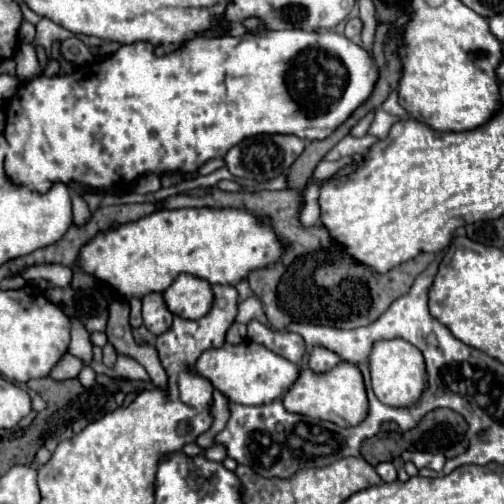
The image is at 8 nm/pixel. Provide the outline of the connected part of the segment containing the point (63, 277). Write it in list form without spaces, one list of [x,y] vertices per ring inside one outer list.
[[[36,264],[36,266],[28,266],[20,272],[20,276],[24,280],[48,280],[56,286],[70,286],[72,282],[72,270],[68,266],[60,266],[60,264]]]

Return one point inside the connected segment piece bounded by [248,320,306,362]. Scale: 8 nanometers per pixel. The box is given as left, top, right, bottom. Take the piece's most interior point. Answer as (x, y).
(289, 345)

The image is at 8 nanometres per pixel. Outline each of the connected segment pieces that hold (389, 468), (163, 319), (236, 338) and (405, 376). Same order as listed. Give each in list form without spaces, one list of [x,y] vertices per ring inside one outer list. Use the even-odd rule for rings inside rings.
[[[390,462],[378,464],[378,466],[376,466],[376,472],[378,472],[378,476],[382,478],[382,482],[386,482],[386,484],[390,484],[390,482],[396,480],[396,468],[394,468],[394,464],[390,464]]]
[[[162,292],[146,294],[142,298],[142,318],[144,318],[144,326],[152,334],[162,334],[162,332],[166,332],[172,326],[170,312],[166,308]]]
[[[234,322],[234,324],[230,326],[228,334],[226,334],[226,340],[228,340],[230,344],[240,344],[240,342],[244,342],[244,340],[246,340],[246,324]]]
[[[400,338],[380,340],[374,344],[370,354],[370,374],[372,374],[372,388],[378,400],[394,408],[414,408],[420,402],[424,386],[428,386],[424,356],[420,354],[420,350],[416,350],[416,346]]]

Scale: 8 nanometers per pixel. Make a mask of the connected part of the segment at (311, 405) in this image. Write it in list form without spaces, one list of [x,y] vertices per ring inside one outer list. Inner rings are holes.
[[[340,362],[336,368],[332,368],[326,374],[314,374],[312,370],[304,368],[300,372],[300,378],[294,382],[294,386],[284,394],[284,408],[288,412],[296,412],[310,418],[328,420],[336,426],[356,426],[368,416],[368,396],[362,372],[358,366]]]

